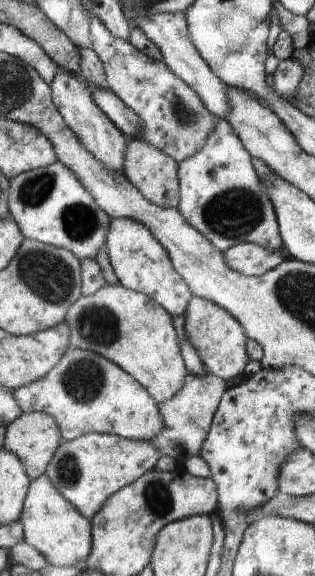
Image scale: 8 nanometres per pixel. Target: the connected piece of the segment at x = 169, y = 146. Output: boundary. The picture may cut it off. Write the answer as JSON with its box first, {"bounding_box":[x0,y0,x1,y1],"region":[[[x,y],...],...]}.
{"bounding_box":[90,17,221,162],"region":[[[98,17],[90,19],[94,50],[103,60],[106,78],[113,90],[139,117],[144,127],[140,137],[166,152],[178,162],[201,152],[221,119],[203,103],[202,97],[164,61],[154,60],[139,51],[129,40],[111,33]]]}

